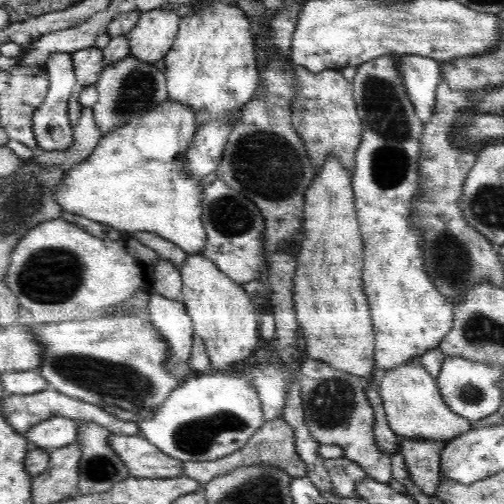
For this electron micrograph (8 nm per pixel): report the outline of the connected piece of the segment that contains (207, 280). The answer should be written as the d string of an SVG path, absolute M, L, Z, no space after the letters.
M200 252L189 254L181 266L182 290L181 300L186 305L186 310L194 326L194 334L198 335L205 344L208 359L210 359L209 371L227 371L232 367L243 364L246 358L252 356L260 344L259 333L260 319L256 313L256 307L252 299L242 285L226 276L224 272Z

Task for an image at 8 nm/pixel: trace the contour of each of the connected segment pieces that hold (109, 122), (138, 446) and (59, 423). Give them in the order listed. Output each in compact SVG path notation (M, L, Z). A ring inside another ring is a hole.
M130 54L117 63L108 65L99 76L95 87L99 92L99 99L92 111L102 137L120 128L130 117L141 115L167 99L164 71L160 71L154 63L142 62Z
M112 434L108 445L117 452L132 477L165 479L182 474L185 462L160 451L160 448L140 434Z
M53 416L38 424L25 434L28 439L28 451L35 448L54 450L76 441L78 421L72 417Z

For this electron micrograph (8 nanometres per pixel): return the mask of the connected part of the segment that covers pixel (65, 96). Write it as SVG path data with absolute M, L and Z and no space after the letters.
M68 52L52 53L44 65L50 79L50 88L44 102L36 108L33 116L33 133L36 142L44 150L66 150L74 144L74 133L67 111L69 98L76 92L78 85L74 75L72 54Z

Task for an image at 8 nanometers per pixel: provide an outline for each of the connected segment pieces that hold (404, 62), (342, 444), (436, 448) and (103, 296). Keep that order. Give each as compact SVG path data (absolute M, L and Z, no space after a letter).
M394 55L395 62L399 62L397 66L407 95L414 105L418 118L426 124L435 111L441 62L427 56Z
M306 358L300 366L300 394L302 395L302 410L304 411L304 420L310 436L322 444L336 445L344 451L345 458L352 463L360 465L368 477L388 484L392 480L392 466L390 465L390 455L382 452L376 446L375 434L373 431L375 423L375 414L368 397L366 396L367 381L352 376L347 372L336 370L328 366L321 360Z
M403 438L401 452L412 482L416 488L434 496L440 484L441 459L446 442L426 440L425 438Z
M56 218L38 224L20 239L12 252L3 281L17 296L19 303L30 310L33 323L38 325L90 320L101 314L103 309L100 308L124 302L140 289L153 291L153 270L160 258L154 250L130 236L118 241L104 241L62 218Z

